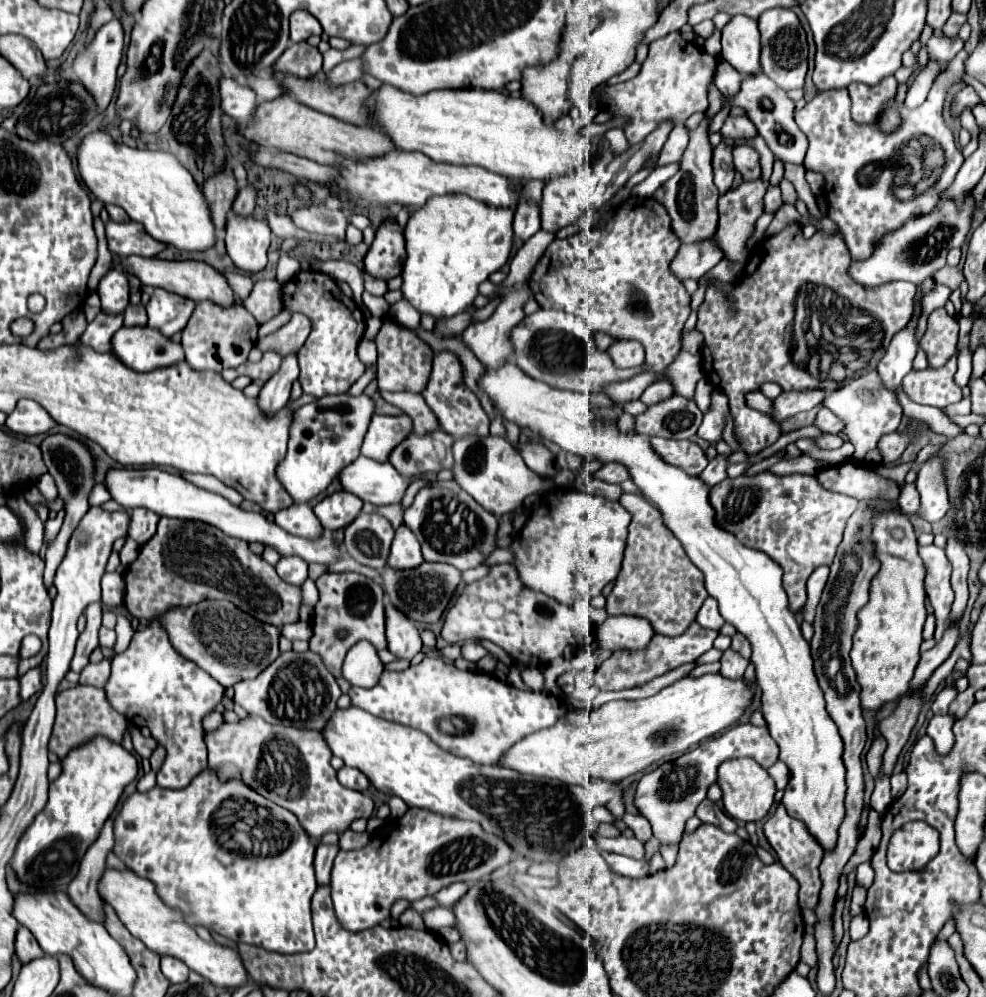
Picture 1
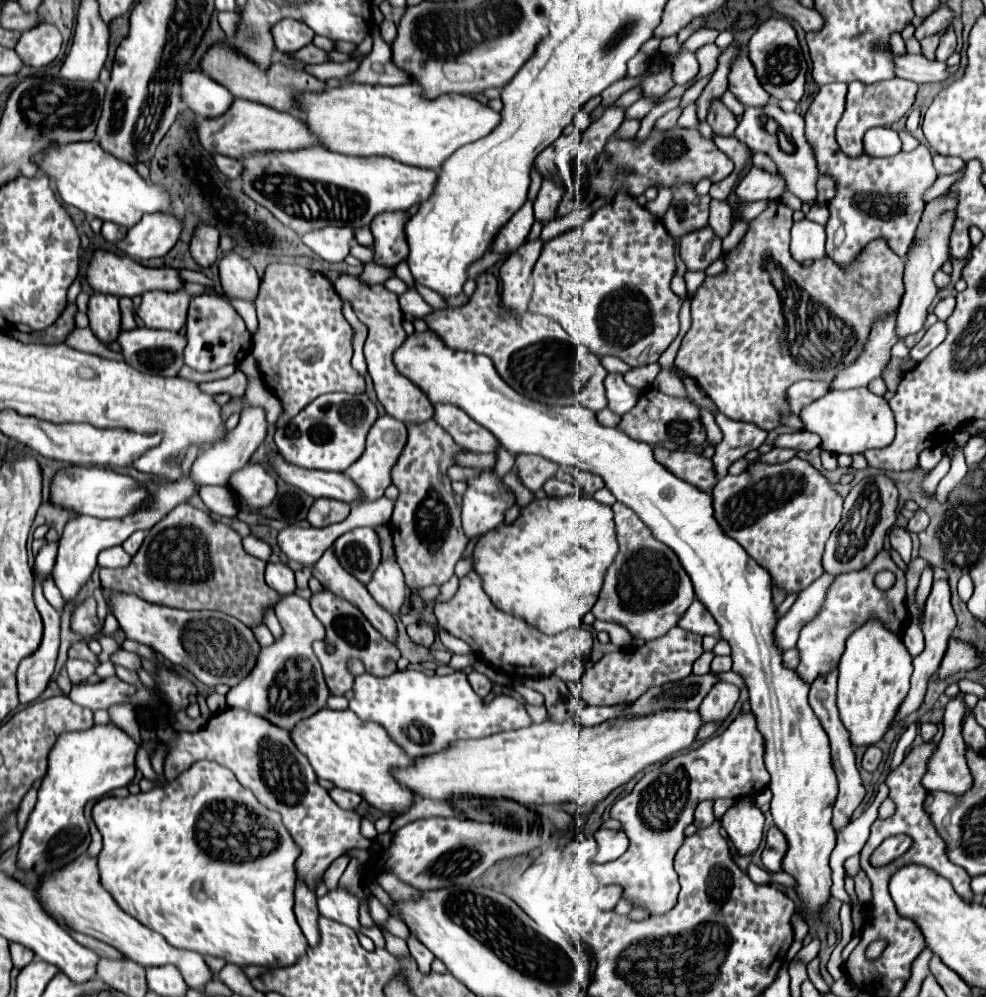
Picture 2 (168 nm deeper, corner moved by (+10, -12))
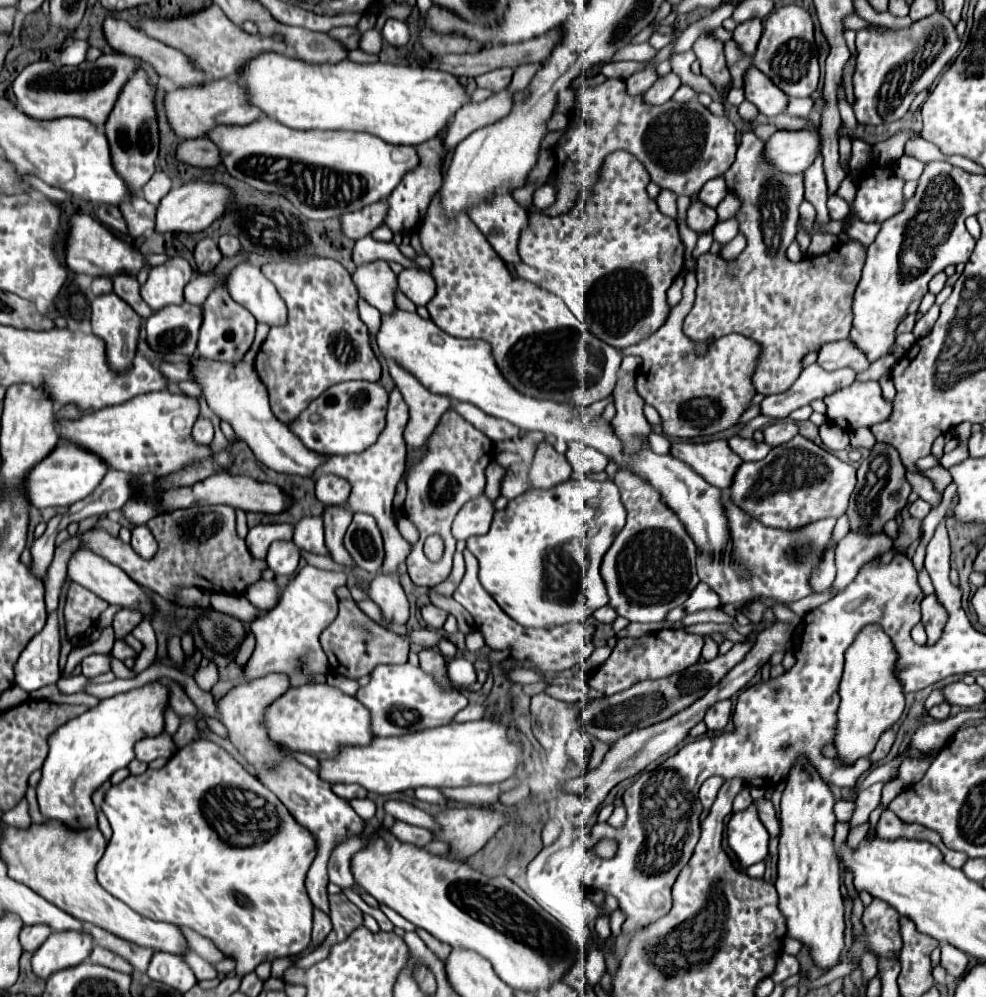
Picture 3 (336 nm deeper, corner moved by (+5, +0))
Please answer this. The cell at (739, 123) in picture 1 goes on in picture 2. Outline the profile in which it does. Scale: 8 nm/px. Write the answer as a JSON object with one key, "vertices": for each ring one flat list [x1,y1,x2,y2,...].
{"vertices":[[720,98,712,100,712,106,708,108,708,116,706,122,712,126,712,130,720,136,732,136,738,122,734,118,734,114,720,102]]}

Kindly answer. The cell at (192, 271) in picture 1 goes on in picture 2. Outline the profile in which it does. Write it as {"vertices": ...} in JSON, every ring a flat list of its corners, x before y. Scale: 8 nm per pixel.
{"vertices":[[96,250,92,254,92,260,90,260,88,270,86,270,86,282,90,284,90,288,94,292,112,294,118,298,120,296,132,298,132,296,140,296,140,294,150,292,150,290,174,292,174,290,182,288,182,280,174,268,148,268,148,266,134,262,132,258,128,258,124,254,114,254,114,252,106,252,106,250]]}

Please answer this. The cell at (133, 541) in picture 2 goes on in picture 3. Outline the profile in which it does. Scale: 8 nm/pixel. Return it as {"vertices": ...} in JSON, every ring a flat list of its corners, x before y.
{"vertices":[[135,526,131,530,131,546,143,558,151,558,155,554,155,548,157,548,155,538,147,526]]}

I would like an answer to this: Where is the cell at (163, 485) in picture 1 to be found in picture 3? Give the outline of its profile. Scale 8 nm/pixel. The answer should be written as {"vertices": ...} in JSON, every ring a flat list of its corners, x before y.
{"vertices":[[57,444,55,452,35,472,31,472,31,488,27,488,27,496,31,496,31,504,35,508,49,508,49,506,71,506,73,502,79,502,87,496,91,496,103,476,107,474,109,464,103,462,93,452,87,452,83,448,75,448,75,444]]}

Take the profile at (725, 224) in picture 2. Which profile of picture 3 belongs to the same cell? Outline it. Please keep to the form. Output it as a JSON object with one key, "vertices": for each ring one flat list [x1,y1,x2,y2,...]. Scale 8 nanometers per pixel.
{"vertices":[[729,218,729,220,723,220,715,226,715,232,713,232,713,238,719,240,721,244,727,244,729,240,733,240,739,232,739,224,735,218]]}

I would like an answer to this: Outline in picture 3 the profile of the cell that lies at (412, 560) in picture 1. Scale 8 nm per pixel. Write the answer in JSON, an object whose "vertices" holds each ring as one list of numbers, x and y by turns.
{"vertices":[[379,572,369,586,369,598,379,604,383,616,391,622,405,624,409,618,409,602,397,574]]}

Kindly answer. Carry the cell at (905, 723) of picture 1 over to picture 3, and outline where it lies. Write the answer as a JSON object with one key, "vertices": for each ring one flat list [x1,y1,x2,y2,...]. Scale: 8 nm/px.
{"vertices":[[929,594,921,602,921,622,925,624,927,630,927,646,937,644,937,640,943,634,943,626,947,624,947,612,945,606,939,602,935,594]]}

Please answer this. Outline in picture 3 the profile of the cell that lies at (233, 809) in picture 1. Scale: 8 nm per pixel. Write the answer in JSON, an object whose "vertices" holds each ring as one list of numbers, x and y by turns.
{"vertices":[[195,740,183,748,177,750,177,754,161,768,161,770,147,770,141,776,129,776,123,782,111,786,105,794,105,800,101,804,101,812,107,816,113,836,107,844,107,850,103,858,97,862,95,874,97,882,113,896,123,900,127,906,131,906,135,912,151,918,161,920,177,926,187,926,195,930,197,934,209,938,225,956,231,956,237,962,237,976,243,978,247,972,253,972,255,966,261,962,273,962,275,958,283,956,297,956,301,954,309,942,311,942,311,922,313,922,313,904,303,888,303,876,315,858,315,840,303,828,295,822,295,818,289,814,289,810,283,806,283,802,265,788,255,776,251,776,227,750,221,746,209,742,209,740]]}

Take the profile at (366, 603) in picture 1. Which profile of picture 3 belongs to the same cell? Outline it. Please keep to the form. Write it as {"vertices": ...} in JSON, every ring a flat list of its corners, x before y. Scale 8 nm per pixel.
{"vertices":[[339,600,337,618,321,632,321,646,329,658,329,670,333,674,345,678,361,678,371,672,377,664,403,664,407,662,407,652,412,642,419,643,423,648,433,648,441,640,441,634,425,628,413,630,410,634,399,636,377,622,373,622,355,600]]}

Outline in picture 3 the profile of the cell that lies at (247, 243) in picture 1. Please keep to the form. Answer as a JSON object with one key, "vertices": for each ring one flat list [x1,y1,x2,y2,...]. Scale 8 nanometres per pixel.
{"vertices":[[249,262,237,264,227,276,227,290,237,304,245,306,257,318,257,322,269,326,287,322,285,302,259,266]]}

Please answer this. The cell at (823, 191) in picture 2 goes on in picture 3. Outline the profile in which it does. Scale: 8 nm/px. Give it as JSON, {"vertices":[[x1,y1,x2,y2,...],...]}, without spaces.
{"vertices":[[937,10,933,16,929,16,921,22,915,22,907,30,885,28,885,34,877,34,877,30,857,32,857,52,859,52,859,58,873,58,873,60,869,60,869,62,859,60,857,66,855,66,855,74,853,74,853,94,855,94,853,112,855,112,859,124,877,126,877,124,889,124,889,122,901,120,907,114,915,96,921,90,925,90,929,84,933,84,933,80,957,56,959,40,957,40,953,24]]}

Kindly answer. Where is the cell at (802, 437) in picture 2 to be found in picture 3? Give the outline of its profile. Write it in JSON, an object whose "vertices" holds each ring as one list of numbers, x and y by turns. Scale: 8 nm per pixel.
{"vertices":[[779,420,777,424,771,424,763,430,765,434,765,442,769,446,781,446,785,442,789,442,793,436,799,434,799,428,795,422,787,422,787,420]]}

